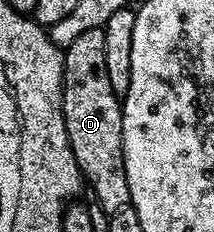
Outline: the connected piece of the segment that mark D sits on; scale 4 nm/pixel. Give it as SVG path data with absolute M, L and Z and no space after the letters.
M91 28L65 47L62 59L62 111L64 128L68 128L68 140L76 156L76 164L88 190L94 193L93 201L107 212L130 205L128 176L124 172L124 148L122 147L122 103L120 95L112 92L108 80L108 68L104 61L104 32L102 28Z

